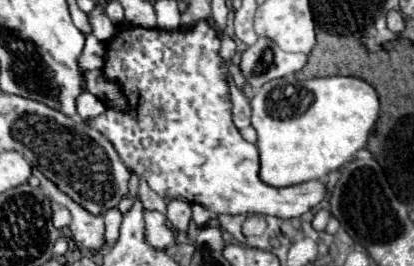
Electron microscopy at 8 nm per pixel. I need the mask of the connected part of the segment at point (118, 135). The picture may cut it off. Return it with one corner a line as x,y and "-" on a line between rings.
207,22
175,32
119,26
117,36
107,44
103,72
107,80
121,84
129,108
125,112
107,108
105,114
89,120
89,124
115,146
125,166
143,176
159,196
203,204
213,214
267,214
281,220
303,216
327,196
323,180
275,188
259,178
259,150
255,144
243,140
233,126
231,102
223,80
223,60
219,60
219,36

